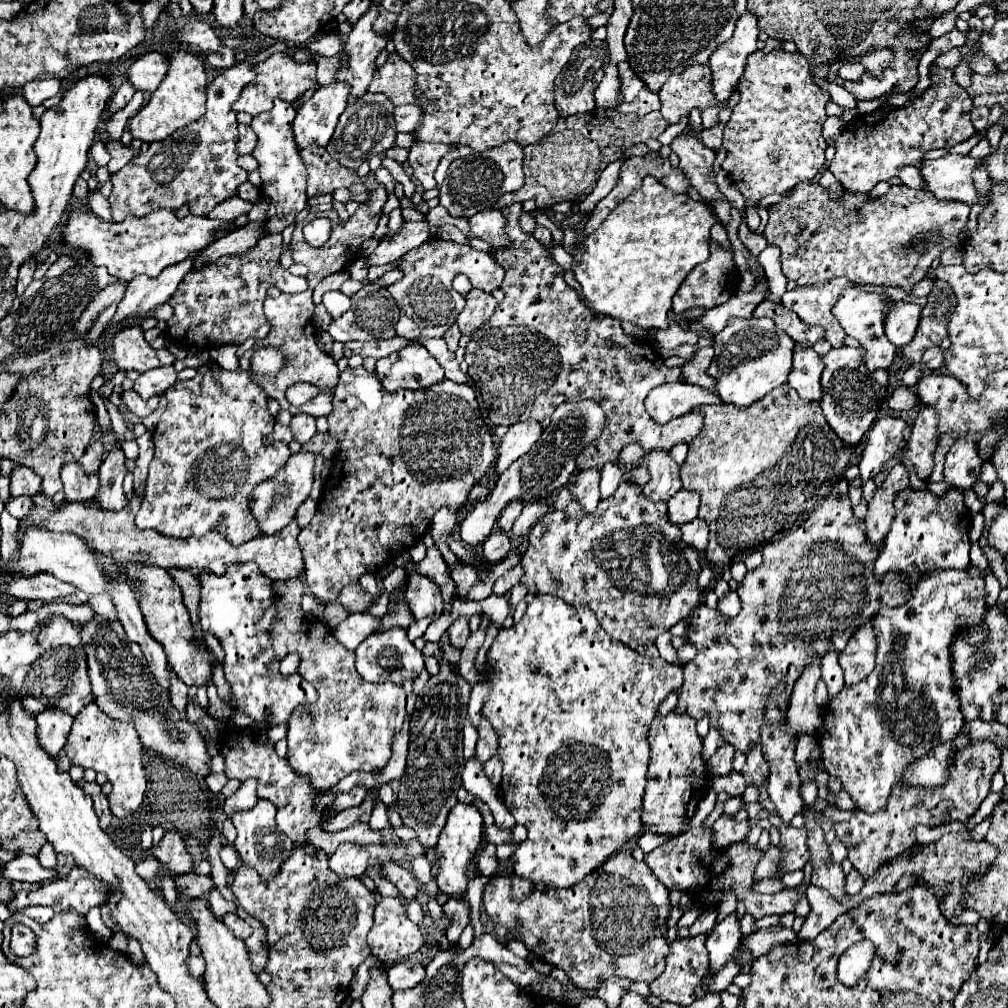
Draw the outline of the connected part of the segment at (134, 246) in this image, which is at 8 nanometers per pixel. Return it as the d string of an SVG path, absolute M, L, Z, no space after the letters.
M187 206L179 212L155 210L143 218L127 218L121 224L105 222L87 210L75 210L63 226L63 242L73 250L85 252L93 266L105 266L111 276L129 282L137 274L155 278L155 274L161 274L163 268L185 260L195 250L201 250L207 246L217 226L227 226L227 222L193 216Z

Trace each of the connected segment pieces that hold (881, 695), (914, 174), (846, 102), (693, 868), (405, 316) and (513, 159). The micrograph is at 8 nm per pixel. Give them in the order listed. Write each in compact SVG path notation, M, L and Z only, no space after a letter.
M937 570L937 572L929 572L929 574L923 574L923 578L917 582L917 586L911 590L913 598L899 607L891 608L884 606L873 617L871 624L873 624L873 630L875 630L875 636L877 636L877 666L875 670L871 672L871 676L857 684L857 686L845 686L841 690L839 696L835 696L829 706L825 708L825 714L823 714L823 726L819 730L819 746L821 746L821 762L823 762L823 768L827 774L831 774L833 778L839 778L843 788L849 792L851 800L855 802L855 808L857 810L863 810L867 814L873 814L877 810L881 810L885 804L887 804L887 798L891 794L891 788L893 784L903 776L903 772L909 768L909 764L921 756L925 756L931 748L947 742L947 740L953 740L959 730L961 730L961 710L959 710L959 696L955 694L955 676L951 674L951 654L949 654L949 648L951 648L951 642L967 628L971 626L983 626L983 614L985 614L985 582L981 578L969 578L967 570Z
M903 166L903 170L897 174L897 178L909 188L925 188L925 182L923 182L917 166Z
M815 78L815 82L821 86L821 88L825 88L829 94L831 94L831 100L837 104L837 106L841 106L843 110L851 110L851 108L857 108L857 102L855 102L855 98L845 90L845 88L841 88L841 86L833 86L833 84L827 84L827 82L823 82L823 80L819 80L819 78Z
M691 828L691 832L681 834L673 838L671 842L655 848L651 854L645 856L645 862L653 870L657 878L671 890L679 888L681 892L693 896L695 900L701 902L701 906L715 906L725 892L735 892L737 898L741 898L747 906L747 912L755 918L763 918L767 914L777 914L783 916L787 912L793 912L793 906L799 900L797 890L785 888L779 894L753 894L753 870L761 858L763 852L737 842L729 848L723 850L711 850L711 830L701 830L701 828Z
M437 236L403 254L403 258L397 260L397 268L401 268L403 278L389 286L389 292L401 310L395 330L403 338L441 338L447 332L455 320L455 314L459 314L465 306L465 298L451 288L455 274L465 274L475 288L483 290L501 288L505 276L505 270L495 262L491 252L479 252L469 244L447 242Z
M509 142L487 152L471 152L465 158L451 162L443 184L439 186L439 204L457 218L471 218L473 214L491 208L503 194L515 192L523 186L523 146Z

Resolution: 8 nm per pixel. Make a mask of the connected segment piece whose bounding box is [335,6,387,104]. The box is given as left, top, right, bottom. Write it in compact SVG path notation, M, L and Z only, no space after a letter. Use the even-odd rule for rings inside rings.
M371 6L353 26L343 46L343 52L347 54L347 70L339 70L335 76L339 82L351 86L351 98L347 98L347 104L353 104L367 92L367 86L371 84L375 72L375 58L379 50L387 46L387 38L371 28L375 18L377 8Z

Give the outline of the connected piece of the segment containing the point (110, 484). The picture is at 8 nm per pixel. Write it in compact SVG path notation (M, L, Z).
M111 450L105 454L105 460L99 468L99 494L93 498L95 506L101 510L121 510L127 504L123 494L123 476L125 476L125 456L121 450Z

